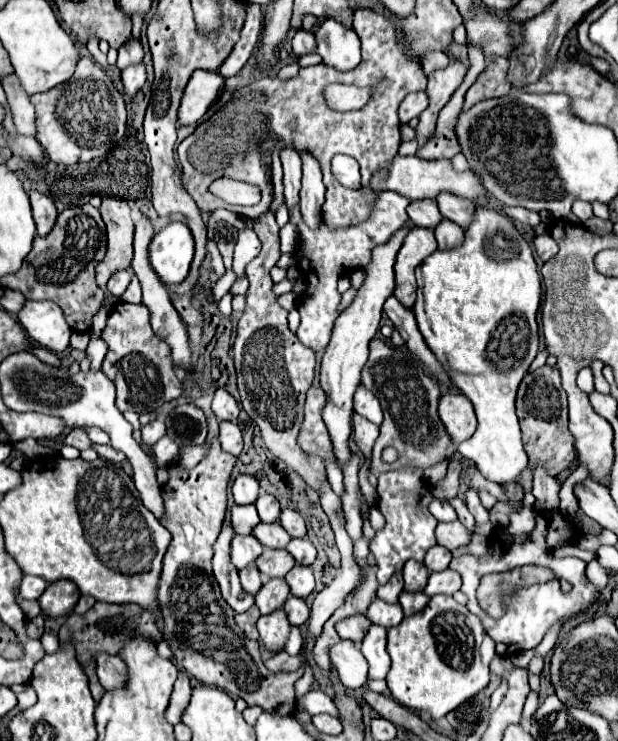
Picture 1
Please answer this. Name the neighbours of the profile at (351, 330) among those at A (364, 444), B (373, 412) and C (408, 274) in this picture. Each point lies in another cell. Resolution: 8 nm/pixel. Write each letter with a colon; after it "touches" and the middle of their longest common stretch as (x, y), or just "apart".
A: touches (351, 427)
B: touches (353, 397)
C: touches (395, 260)

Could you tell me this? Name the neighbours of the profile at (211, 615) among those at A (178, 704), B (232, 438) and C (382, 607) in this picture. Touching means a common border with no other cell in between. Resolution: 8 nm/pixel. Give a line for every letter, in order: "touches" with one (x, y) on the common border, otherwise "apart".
A: touches (186, 673)
B: touches (223, 450)
C: apart

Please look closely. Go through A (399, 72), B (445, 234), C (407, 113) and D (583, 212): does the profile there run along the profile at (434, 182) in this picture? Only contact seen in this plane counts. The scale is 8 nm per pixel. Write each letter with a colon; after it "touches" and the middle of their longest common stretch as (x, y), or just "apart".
A: touches (382, 178)
B: apart
C: apart
D: apart

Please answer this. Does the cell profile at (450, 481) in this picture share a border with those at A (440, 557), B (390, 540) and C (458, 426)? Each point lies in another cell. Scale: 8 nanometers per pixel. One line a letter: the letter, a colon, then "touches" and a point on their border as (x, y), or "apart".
A: apart
B: touches (432, 491)
C: apart

